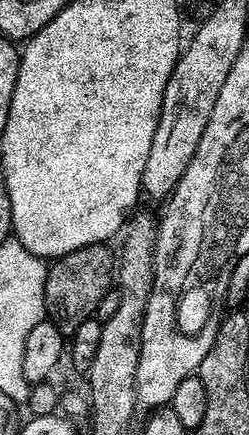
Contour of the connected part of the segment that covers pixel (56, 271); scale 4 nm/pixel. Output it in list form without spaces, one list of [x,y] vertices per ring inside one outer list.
[[[105,244],[80,247],[68,255],[57,258],[46,270],[46,315],[49,321],[58,328],[62,334],[72,335],[80,323],[98,312],[100,299],[104,299],[106,292],[112,288],[116,277],[116,257],[106,250]]]

